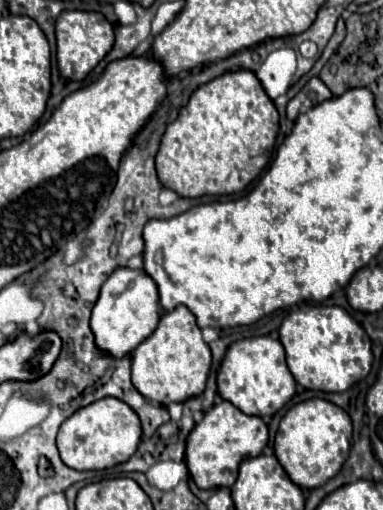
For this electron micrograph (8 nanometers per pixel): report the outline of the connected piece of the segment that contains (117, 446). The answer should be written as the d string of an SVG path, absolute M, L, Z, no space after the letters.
M106 396L76 410L58 432L60 458L74 470L102 470L126 462L142 440L142 424L138 414L122 400Z

